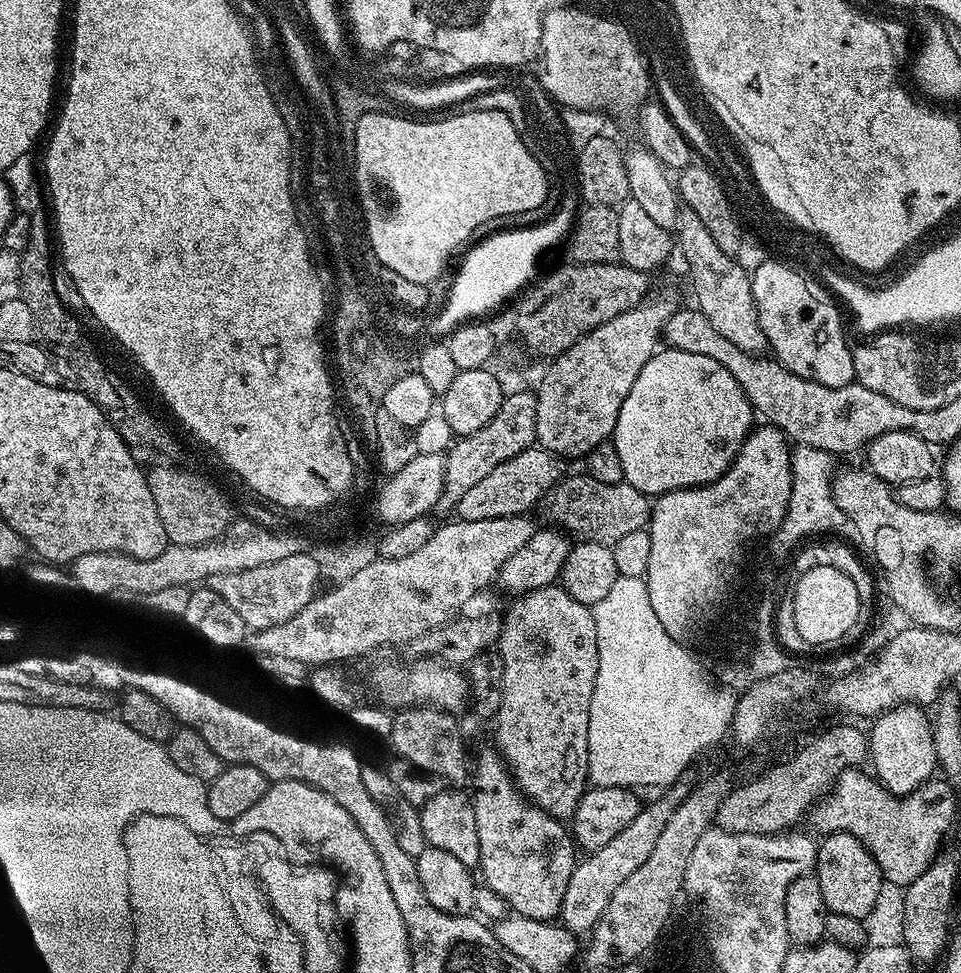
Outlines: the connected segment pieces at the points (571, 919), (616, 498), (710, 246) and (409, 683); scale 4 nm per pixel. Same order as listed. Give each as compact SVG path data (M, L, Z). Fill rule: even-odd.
M672 786L664 794L661 800L656 800L653 804L645 803L638 818L634 818L634 822L630 822L626 830L614 834L614 838L610 838L606 846L602 846L597 852L587 853L577 863L570 874L570 886L566 886L566 898L562 898L560 907L559 919L563 927L577 934L591 933L602 918L606 906L610 906L614 890L618 890L618 886L622 886L622 882L626 882L626 878L630 878L630 874L634 874L634 870L638 870L638 866L646 862L646 857L654 851L654 845L662 835L662 826L670 822L670 814L674 814L686 792L680 786Z
M581 474L581 476L568 476L563 478L548 491L548 495L542 501L542 509L549 516L551 523L555 527L563 530L569 537L577 541L589 540L599 544L612 545L618 542L618 538L623 538L633 530L645 530L648 521L652 519L652 504L649 497L641 492L634 484L607 484L598 482L593 476Z
M687 206L681 207L680 220L674 229L674 240L678 252L684 255L688 263L688 276L692 279L692 292L696 295L695 307L710 318L714 328L725 335L738 350L746 350L753 354L764 354L769 351L766 334L760 329L760 315L754 306L752 293L752 277L749 269L739 264L739 259L727 256L714 242L714 237L706 226L702 226L702 218L694 214Z
M420 658L417 664L412 664L404 669L400 664L384 664L372 672L372 692L377 696L381 705L392 710L405 707L404 696L409 696L409 701L420 706L442 708L446 712L460 714L463 708L470 704L468 694L468 678L463 671L452 666L445 666L432 658Z

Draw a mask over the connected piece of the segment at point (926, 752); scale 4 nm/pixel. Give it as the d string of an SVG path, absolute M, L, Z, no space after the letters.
M913 703L901 704L881 713L871 724L872 732L870 728L867 733L870 765L872 764L873 768L871 771L886 790L890 790L896 796L906 796L937 775L932 722L929 713L923 707Z

